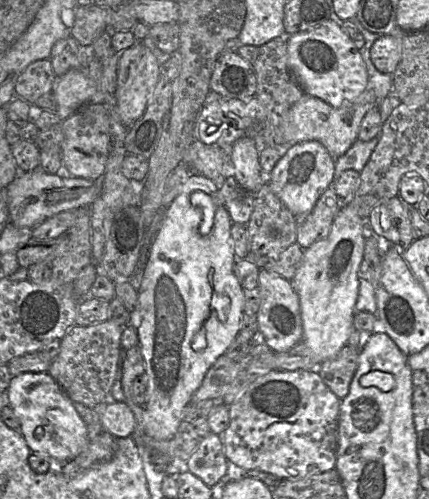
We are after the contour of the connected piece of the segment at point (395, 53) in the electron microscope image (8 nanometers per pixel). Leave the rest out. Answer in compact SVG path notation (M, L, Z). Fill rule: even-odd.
M381 35L370 49L370 58L376 69L392 75L402 57L402 42L399 36Z

